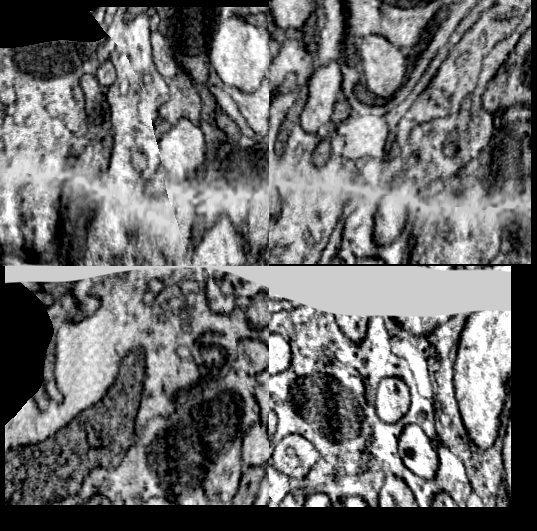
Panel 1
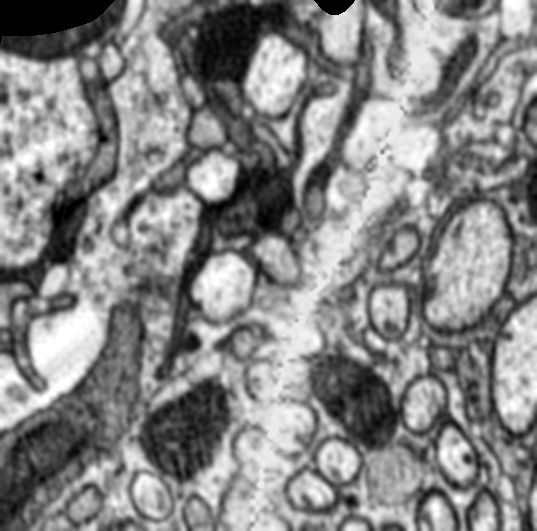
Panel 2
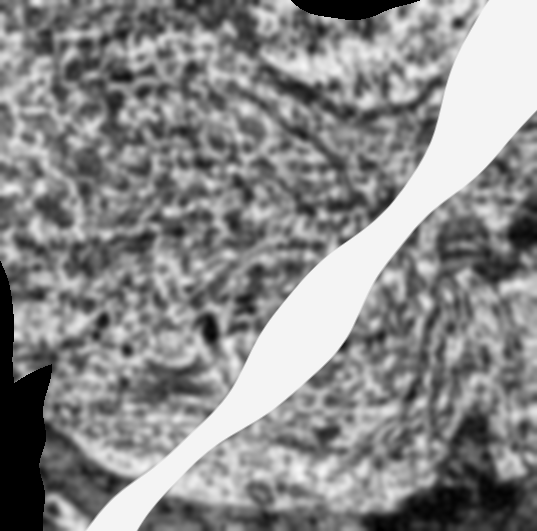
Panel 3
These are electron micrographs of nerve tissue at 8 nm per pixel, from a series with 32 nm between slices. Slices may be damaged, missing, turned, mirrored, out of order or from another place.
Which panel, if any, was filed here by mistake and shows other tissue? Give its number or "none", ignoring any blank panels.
3

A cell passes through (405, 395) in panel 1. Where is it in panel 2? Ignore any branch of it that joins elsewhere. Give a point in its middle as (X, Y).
(425, 400)

